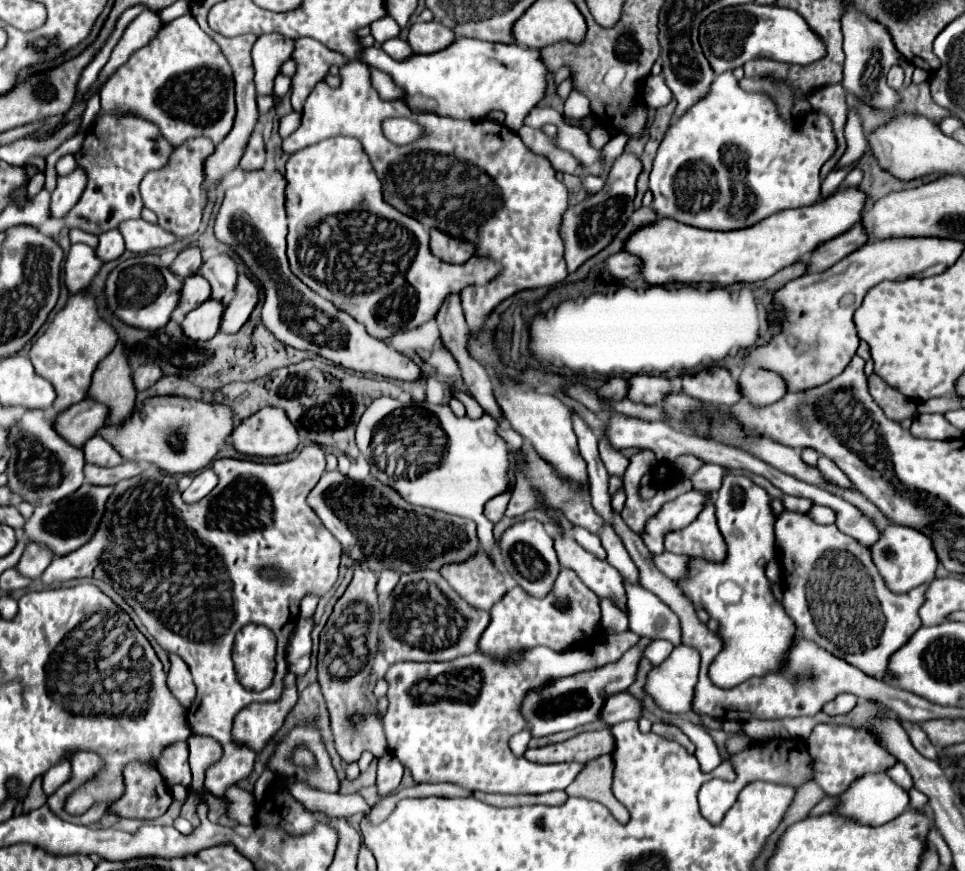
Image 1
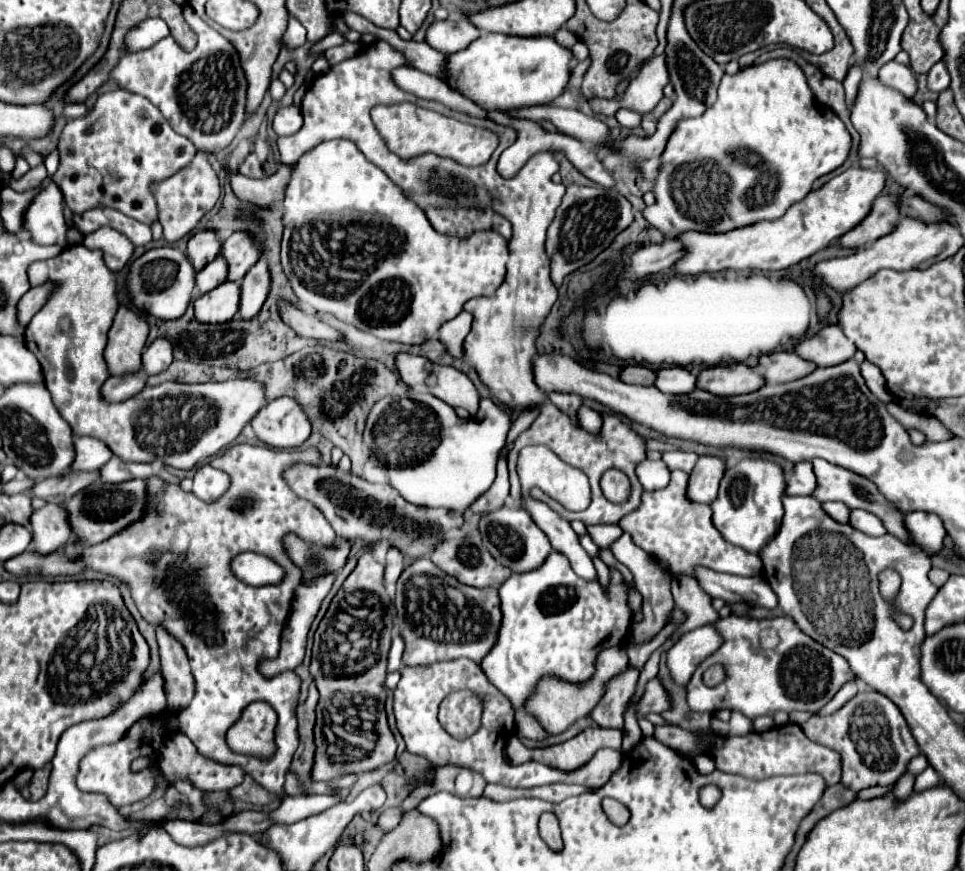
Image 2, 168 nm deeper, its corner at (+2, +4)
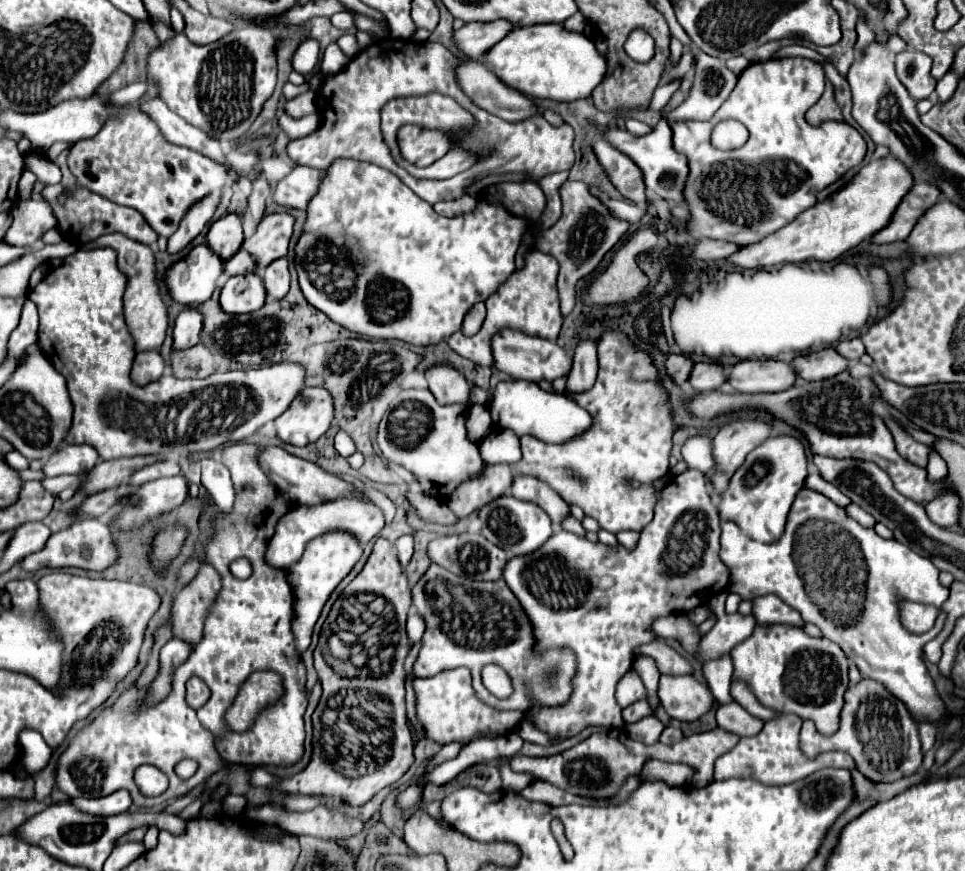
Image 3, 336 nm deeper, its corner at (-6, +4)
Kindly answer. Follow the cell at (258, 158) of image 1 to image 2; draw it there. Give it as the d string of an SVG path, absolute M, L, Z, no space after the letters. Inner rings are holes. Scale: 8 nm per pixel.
M248 154L248 158L242 162L242 166L238 170L240 170L240 174L244 174L248 178L264 178L264 172L262 172L262 166L260 166L256 154Z

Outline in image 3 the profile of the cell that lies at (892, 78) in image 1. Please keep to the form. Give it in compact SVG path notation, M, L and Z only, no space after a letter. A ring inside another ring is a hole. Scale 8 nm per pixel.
M906 50L896 56L896 74L914 100L928 98L936 88L936 80L930 74L930 64L932 60L922 52Z

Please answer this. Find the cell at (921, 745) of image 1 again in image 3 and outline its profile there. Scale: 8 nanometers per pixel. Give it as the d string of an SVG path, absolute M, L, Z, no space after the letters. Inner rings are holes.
M862 678L856 686L846 690L838 732L832 736L822 736L818 728L814 728L812 720L804 720L800 746L806 756L816 756L816 752L824 750L844 750L854 758L856 768L876 784L912 776L922 764L918 726L912 720L908 708L898 698L888 694L882 684L868 678Z

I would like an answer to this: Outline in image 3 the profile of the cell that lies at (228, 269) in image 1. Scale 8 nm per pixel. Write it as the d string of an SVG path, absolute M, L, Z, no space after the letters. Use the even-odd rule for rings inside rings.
M284 212L268 214L258 224L256 232L244 240L242 248L246 248L246 252L250 252L250 256L254 256L254 260L258 264L258 268L256 268L258 276L262 276L264 268L270 262L286 256L288 242L292 236L292 224L294 224L294 218Z

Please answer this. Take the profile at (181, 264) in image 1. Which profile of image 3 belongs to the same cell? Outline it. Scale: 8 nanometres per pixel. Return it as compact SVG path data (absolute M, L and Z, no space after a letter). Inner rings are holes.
M226 214L224 218L216 220L208 234L206 234L206 244L222 256L222 260L228 260L234 256L242 244L242 220L238 214Z

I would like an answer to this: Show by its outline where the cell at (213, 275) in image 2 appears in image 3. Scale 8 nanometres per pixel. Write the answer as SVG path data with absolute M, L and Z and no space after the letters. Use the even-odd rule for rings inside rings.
M238 250L230 260L224 262L226 276L238 276L238 274L250 274L250 272L254 272L254 258L246 250Z

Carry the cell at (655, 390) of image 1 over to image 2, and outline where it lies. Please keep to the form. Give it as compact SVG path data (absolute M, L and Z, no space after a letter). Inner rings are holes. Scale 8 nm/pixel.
M680 366L658 370L656 388L660 388L666 394L692 392L696 388L696 372L690 372L690 370L680 368Z

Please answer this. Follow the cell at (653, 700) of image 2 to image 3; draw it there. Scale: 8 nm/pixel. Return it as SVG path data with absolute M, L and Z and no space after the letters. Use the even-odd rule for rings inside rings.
M662 676L662 706L668 716L684 722L694 722L706 714L712 704L712 692L694 676Z

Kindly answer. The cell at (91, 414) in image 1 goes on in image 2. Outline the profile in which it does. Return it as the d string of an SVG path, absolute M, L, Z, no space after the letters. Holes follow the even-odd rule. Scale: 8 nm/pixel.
M144 370L128 372L122 376L110 376L110 380L106 380L106 384L102 386L102 394L110 402L122 402L122 400L138 394L146 386L146 378L148 376L144 374Z

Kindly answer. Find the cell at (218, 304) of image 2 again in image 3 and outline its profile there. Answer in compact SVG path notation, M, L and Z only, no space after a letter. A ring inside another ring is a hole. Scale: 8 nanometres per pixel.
M232 276L220 292L220 308L230 314L246 314L262 308L266 292L260 276Z

